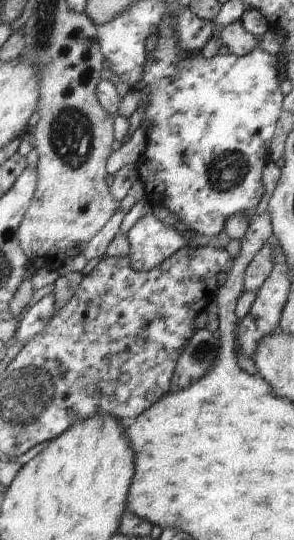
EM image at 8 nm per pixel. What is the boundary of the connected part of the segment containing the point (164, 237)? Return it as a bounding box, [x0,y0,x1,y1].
[126,214,187,272]

